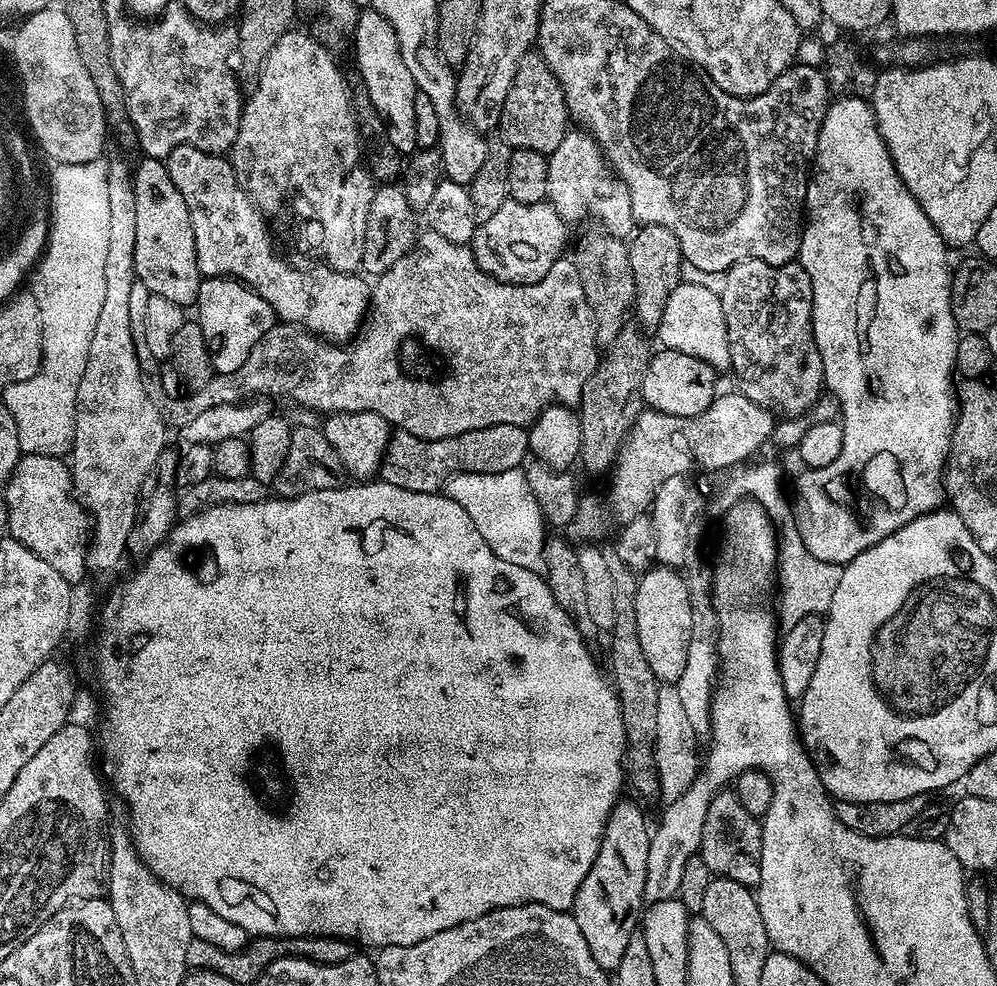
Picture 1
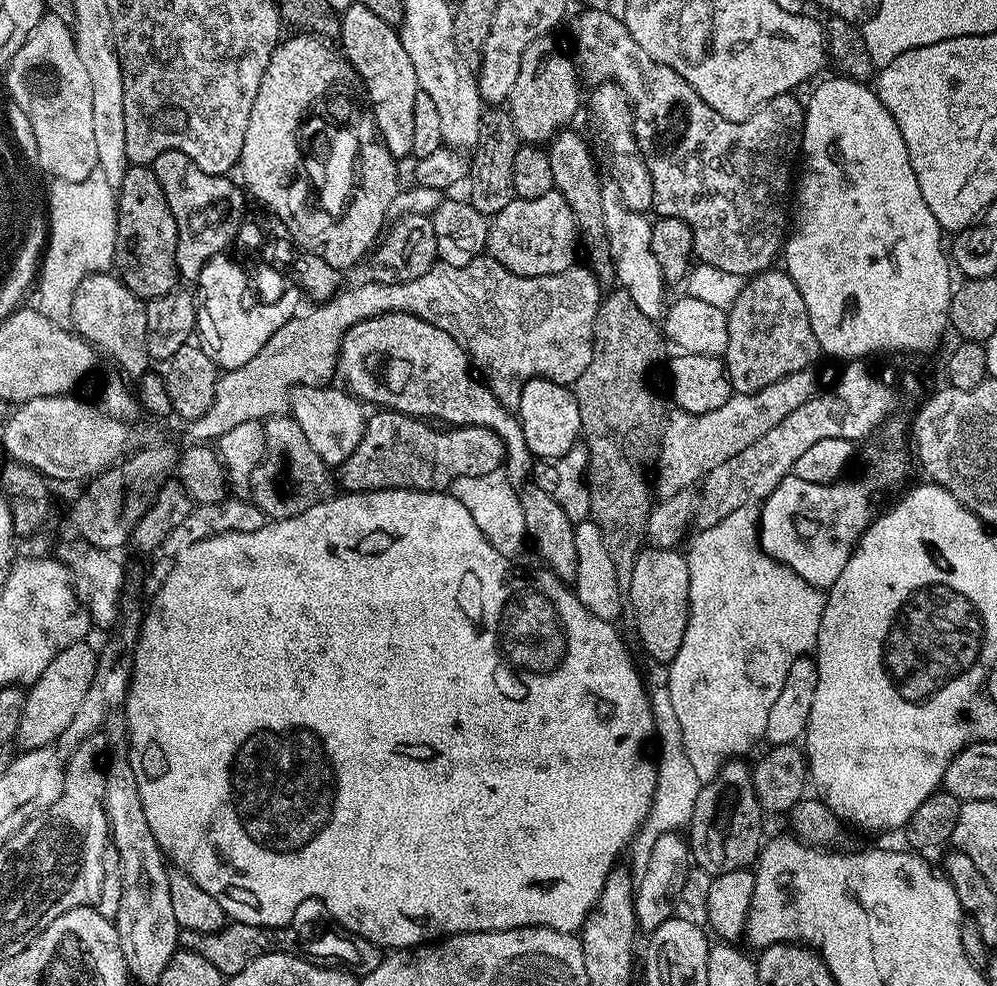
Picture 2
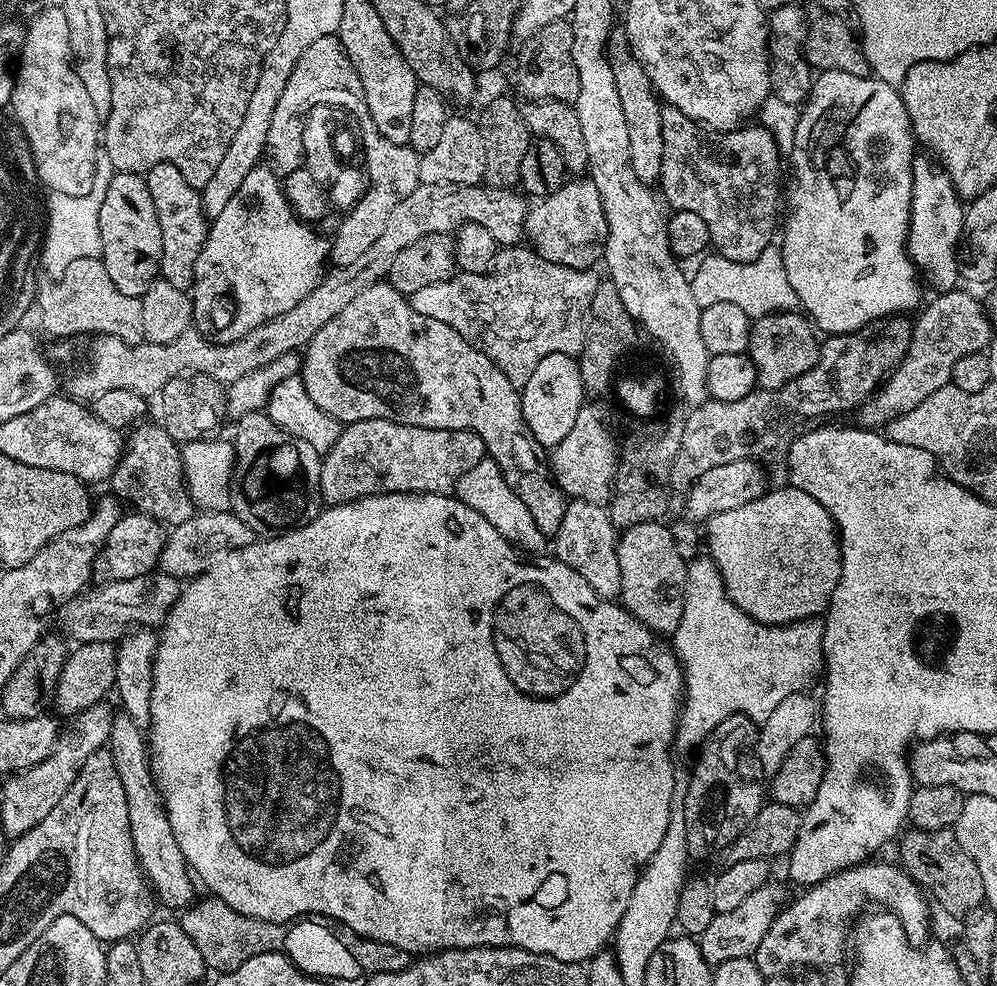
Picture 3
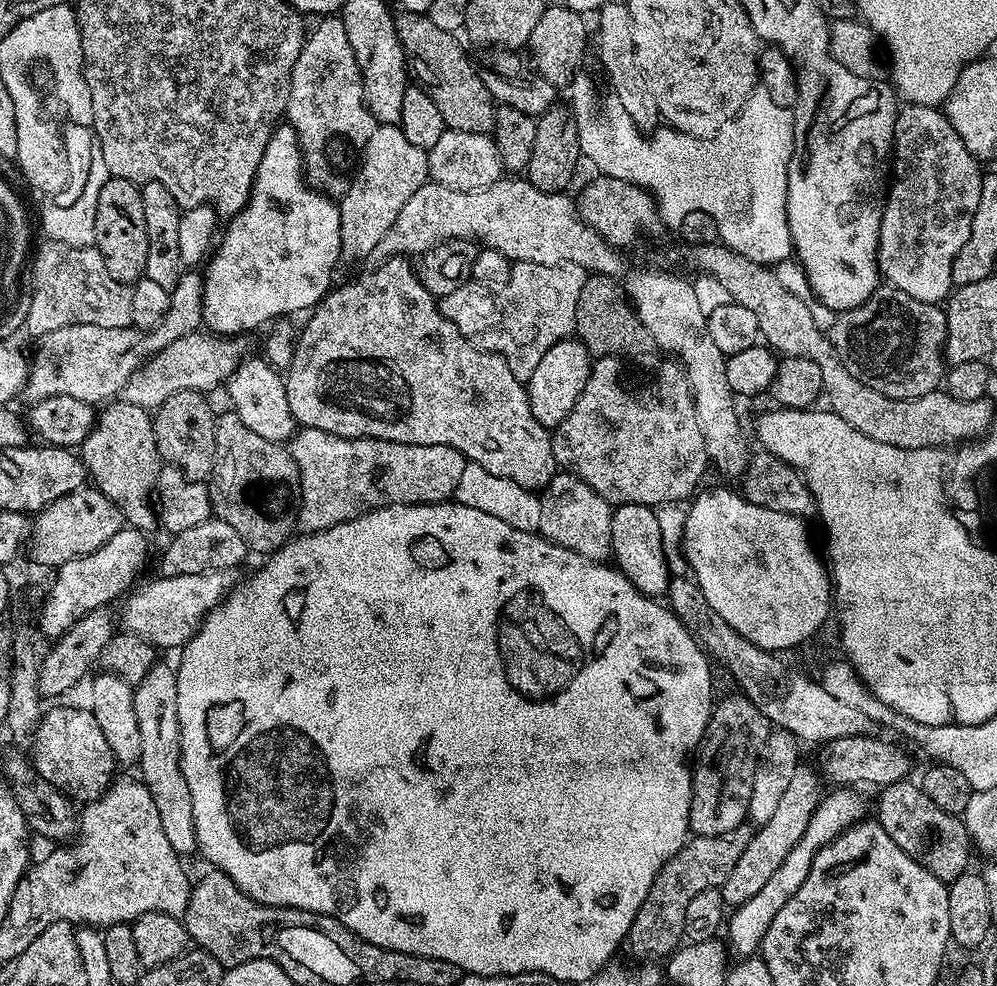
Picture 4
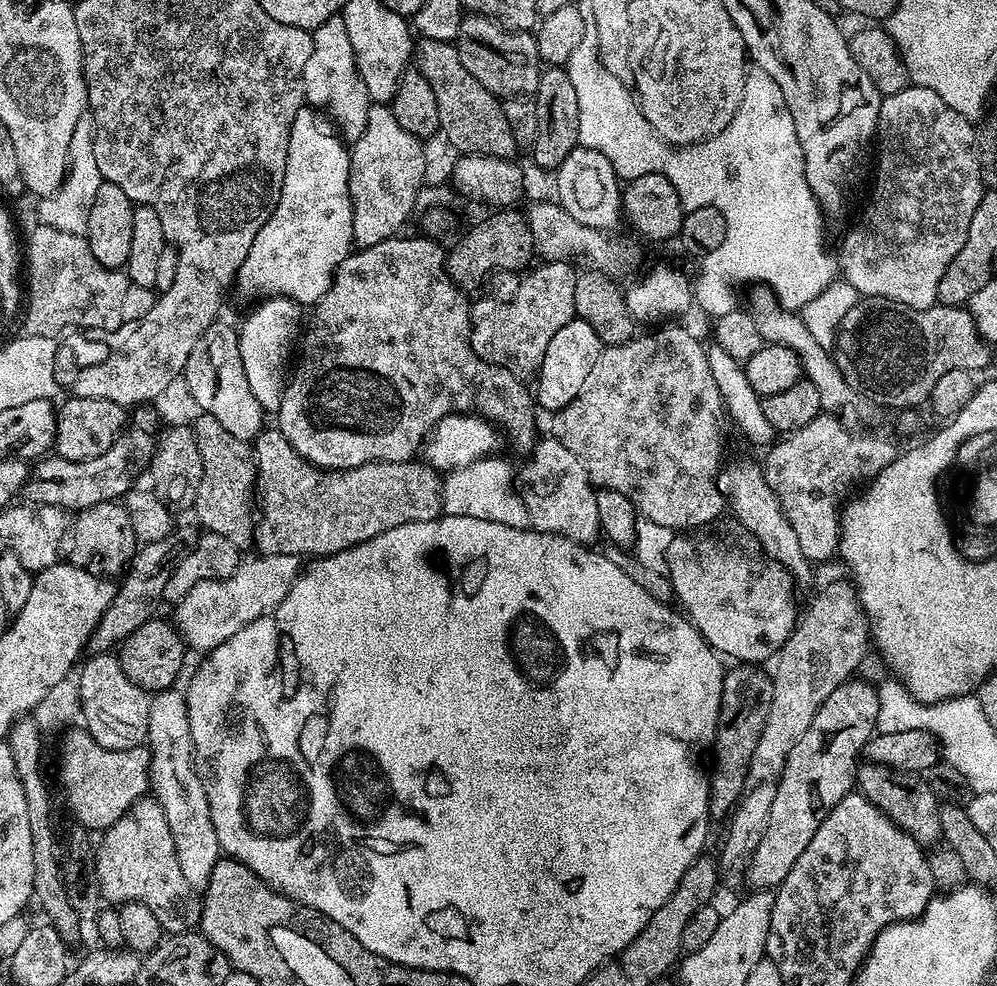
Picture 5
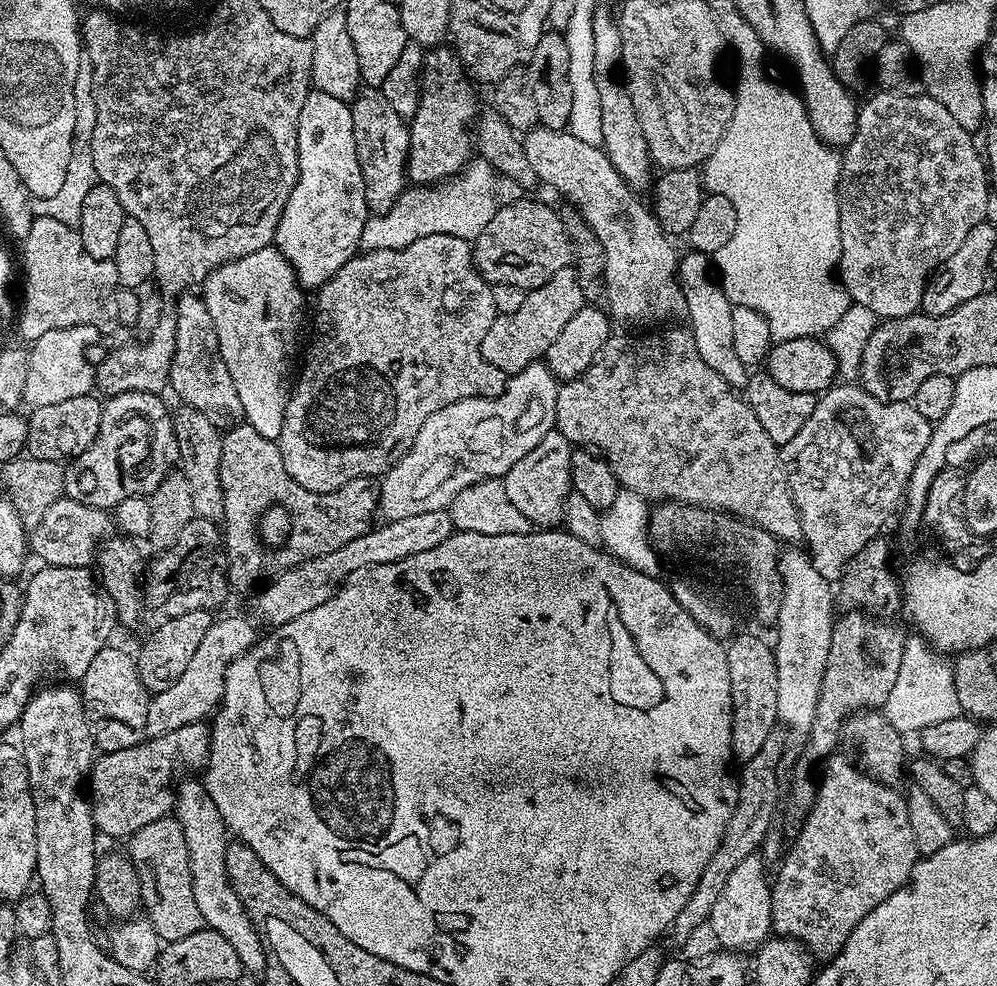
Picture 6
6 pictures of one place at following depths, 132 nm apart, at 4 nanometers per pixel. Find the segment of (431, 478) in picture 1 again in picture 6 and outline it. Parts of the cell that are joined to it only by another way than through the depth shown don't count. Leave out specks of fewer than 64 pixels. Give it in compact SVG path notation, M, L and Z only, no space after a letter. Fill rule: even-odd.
M241 422L235 428L227 429L223 437L220 459L222 506L224 507L222 549L224 548L225 554L228 555L226 571L228 586L233 593L248 591L251 593L252 583L255 580L263 581L265 578L271 578L277 572L284 572L288 568L318 558L322 554L334 554L334 550L346 546L346 542L354 542L354 538L366 534L373 527L372 515L375 517L378 512L378 488L373 477L354 478L333 492L311 492L306 490L306 486L298 486L298 482L294 482L294 478L286 474L279 443L270 438L262 438L262 434L254 430L254 426ZM275 504L287 510L292 523L290 538L280 548L267 547L260 539L260 518L267 508Z

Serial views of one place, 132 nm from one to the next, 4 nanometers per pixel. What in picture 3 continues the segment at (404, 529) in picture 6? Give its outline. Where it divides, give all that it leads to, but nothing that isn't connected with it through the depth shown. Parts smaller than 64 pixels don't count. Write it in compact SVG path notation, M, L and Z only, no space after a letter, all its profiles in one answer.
M156 570L129 580L109 580L96 587L100 588L89 587L71 600L63 601L61 607L64 608L60 612L60 624L65 632L63 635L73 636L73 641L81 644L116 642L130 630L155 629L163 625L174 602L180 597L182 584L176 577Z

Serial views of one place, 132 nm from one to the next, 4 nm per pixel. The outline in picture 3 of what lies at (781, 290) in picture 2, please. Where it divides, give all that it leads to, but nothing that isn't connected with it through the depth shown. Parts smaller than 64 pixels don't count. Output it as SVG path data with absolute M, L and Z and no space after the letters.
M774 311L752 320L747 354L756 367L756 383L771 390L786 386L794 378L806 374L818 362L821 341L811 319L799 311Z

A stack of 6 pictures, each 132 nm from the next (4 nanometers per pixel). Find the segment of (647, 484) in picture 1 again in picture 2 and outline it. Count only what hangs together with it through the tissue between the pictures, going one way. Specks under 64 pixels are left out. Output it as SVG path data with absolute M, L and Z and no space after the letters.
M807 368L801 372L790 374L784 380L774 382L752 396L734 394L726 402L726 406L718 406L718 410L710 410L706 414L690 414L672 410L664 421L664 433L660 443L660 458L654 469L654 492L661 500L671 498L673 494L689 491L692 483L703 481L714 466L722 466L730 458L742 454L746 446L758 442L762 434L767 434L786 418L786 414L794 414L802 402L815 396L818 391L815 371Z

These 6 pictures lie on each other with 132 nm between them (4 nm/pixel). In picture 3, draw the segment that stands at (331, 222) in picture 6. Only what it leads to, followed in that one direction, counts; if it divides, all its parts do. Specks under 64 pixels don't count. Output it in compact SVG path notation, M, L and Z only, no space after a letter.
M267 163L256 164L254 170L250 170L250 174L246 174L246 179L242 181L242 186L238 186L238 194L234 194L234 198L230 198L230 202L226 202L226 207L222 209L222 214L211 217L208 226L208 237L196 259L194 282L190 289L192 323L195 331L201 332L205 340L213 340L216 344L234 342L238 338L250 334L250 330L254 330L254 326L262 326L262 322L266 322L270 318L278 318L278 314L286 314L286 310L291 310L293 306L298 306L298 302L302 302L302 298L306 298L306 294L310 294L310 290L314 290L314 286L324 275L326 261L330 256L329 241L327 239L323 240L315 230L316 228L311 223L305 223L292 212L287 198L284 197L281 177Z

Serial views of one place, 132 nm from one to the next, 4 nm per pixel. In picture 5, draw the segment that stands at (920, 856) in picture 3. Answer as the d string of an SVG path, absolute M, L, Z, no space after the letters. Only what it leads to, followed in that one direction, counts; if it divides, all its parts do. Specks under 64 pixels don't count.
M864 762L856 769L855 787L860 795L865 796L874 806L889 816L910 838L917 840L922 846L936 846L941 843L940 806L930 790L927 779L921 778L915 772L899 772L881 764Z

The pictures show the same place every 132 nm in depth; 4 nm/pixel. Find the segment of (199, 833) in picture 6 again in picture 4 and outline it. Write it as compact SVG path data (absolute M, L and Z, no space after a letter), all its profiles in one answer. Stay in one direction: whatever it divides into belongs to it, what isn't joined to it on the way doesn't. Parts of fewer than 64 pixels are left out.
M158 662L142 678L142 682L134 685L134 715L138 717L138 734L142 738L142 754L138 761L139 779L144 781L146 790L150 790L150 798L154 798L154 806L158 806L158 818L162 818L162 830L170 846L182 858L188 858L191 852L197 851L196 831L194 830L194 806L190 806L190 786L186 786L186 778L180 769L180 727L178 726L178 678L176 669L170 663Z

